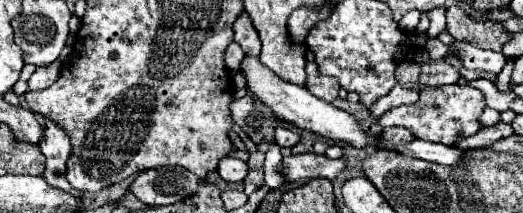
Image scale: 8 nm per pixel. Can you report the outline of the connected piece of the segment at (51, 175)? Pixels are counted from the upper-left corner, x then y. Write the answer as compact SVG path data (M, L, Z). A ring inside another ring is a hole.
M46 120L44 124L44 134L42 134L42 144L38 144L42 154L46 156L46 170L44 170L44 180L54 186L62 188L74 196L82 196L82 192L70 188L68 180L64 178L66 174L66 160L70 156L70 136L66 136L64 128L54 124L52 120Z

